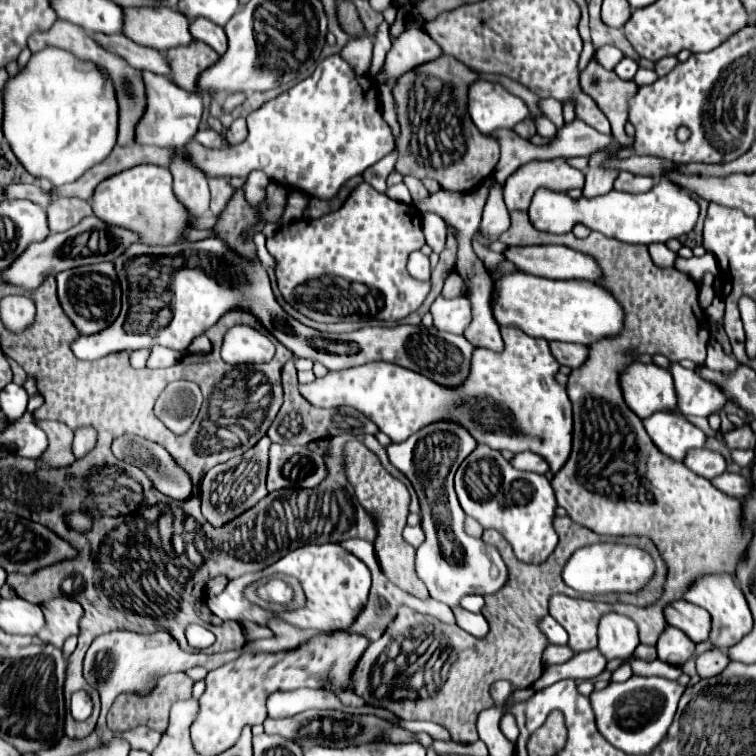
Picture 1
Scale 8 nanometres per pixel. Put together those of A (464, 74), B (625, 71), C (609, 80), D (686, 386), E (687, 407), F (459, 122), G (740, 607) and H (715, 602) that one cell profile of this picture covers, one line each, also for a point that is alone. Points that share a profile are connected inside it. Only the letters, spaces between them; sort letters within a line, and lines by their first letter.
A F
B
C
D E
G H

